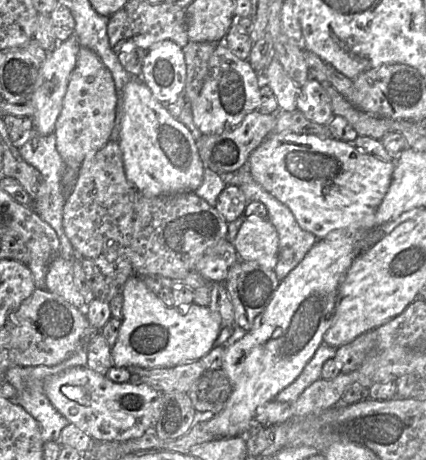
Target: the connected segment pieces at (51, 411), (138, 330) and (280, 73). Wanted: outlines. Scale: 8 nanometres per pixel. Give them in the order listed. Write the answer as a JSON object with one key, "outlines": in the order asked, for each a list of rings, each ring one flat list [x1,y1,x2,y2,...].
{"outlines":[[[88,333,81,339,75,351,64,361,53,366,18,366,10,365,4,372,3,378,6,382,13,385,17,390,17,396,10,398,14,403,22,406,35,420,38,421,43,442,56,441,58,442,61,431,69,424,69,421,52,405,45,394,43,381,46,377,54,375,64,370,76,367,87,366,87,353,90,339]],[[133,275,122,287,124,297,123,318,115,345,111,349,113,366,144,368,170,368,181,364,200,360,214,347,221,329,221,317,209,307,192,302,184,307,167,307,144,283,142,277]],[[276,58,265,68,261,79,263,84,268,85,273,91,280,110,297,110,297,99,301,89,291,80]]]}

